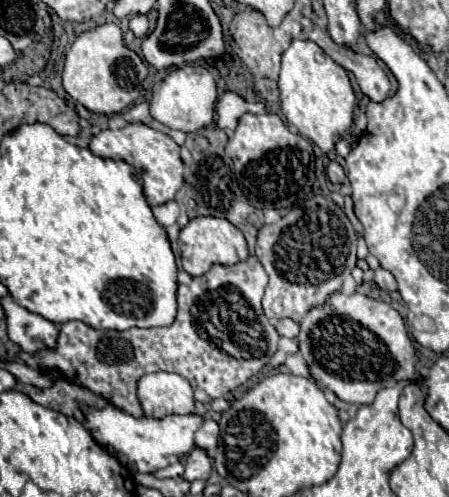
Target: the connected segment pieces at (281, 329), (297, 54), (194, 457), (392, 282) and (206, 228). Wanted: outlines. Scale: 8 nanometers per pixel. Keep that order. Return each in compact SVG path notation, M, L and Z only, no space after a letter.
M278 319L276 321L276 329L282 337L296 337L298 331L300 331L300 325L292 319Z
M292 41L282 53L278 87L286 121L296 127L300 135L316 143L324 153L330 153L354 121L356 95L344 67L326 55L314 41Z
M194 449L188 459L186 459L186 471L182 475L184 481L194 481L194 479L202 479L202 481L208 481L210 473L212 473L212 463L210 463L210 457L206 455L204 449Z
M378 269L376 275L374 275L374 281L376 281L376 285L378 285L382 291L388 291L388 293L392 293L392 291L398 289L394 275L392 275L390 271L386 271L386 269Z
M194 217L188 221L186 227L180 231L180 241L182 241L182 265L184 271L192 277L204 275L214 263L224 263L224 265L236 265L248 257L248 245L244 235L240 233L238 227L234 227L228 219L224 217Z

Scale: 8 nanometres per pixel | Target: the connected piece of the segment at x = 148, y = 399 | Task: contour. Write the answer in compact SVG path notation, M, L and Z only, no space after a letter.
M150 373L138 381L138 397L146 415L162 419L164 415L194 413L190 383L178 373Z

